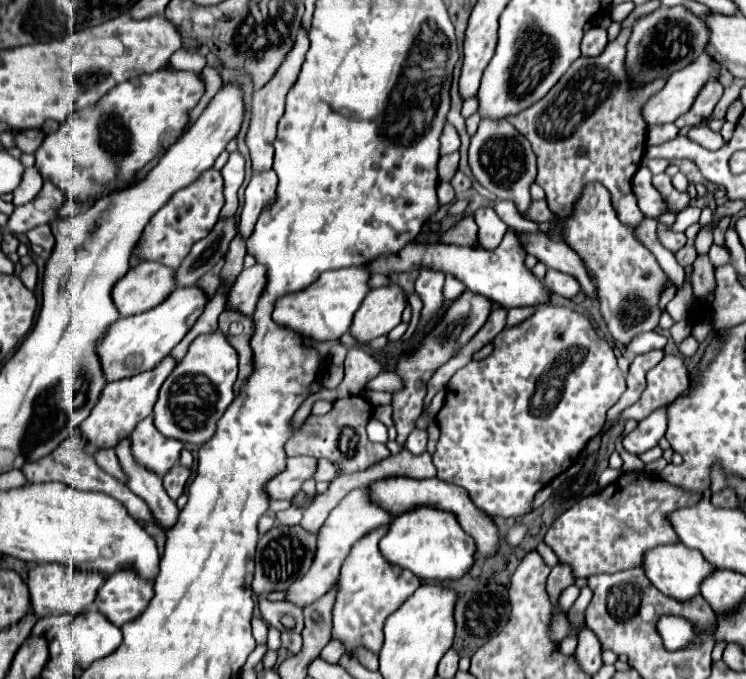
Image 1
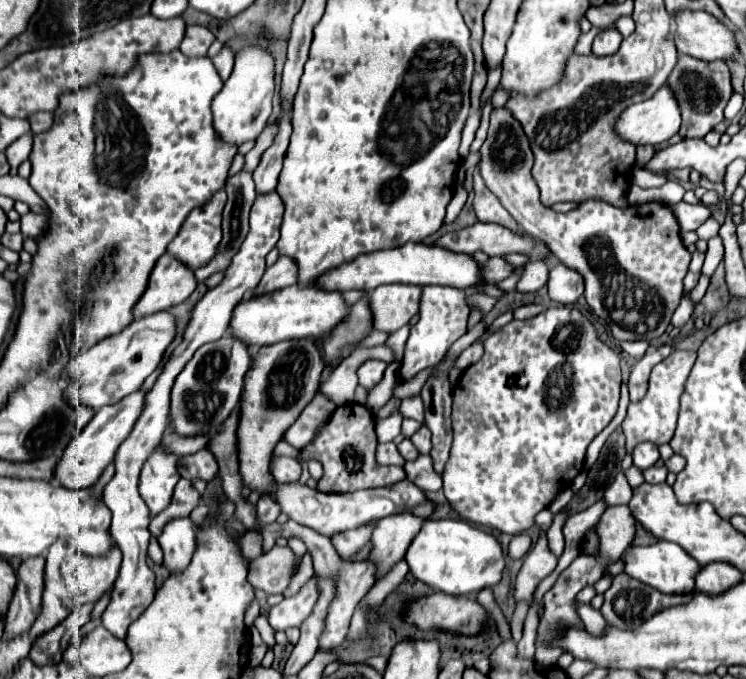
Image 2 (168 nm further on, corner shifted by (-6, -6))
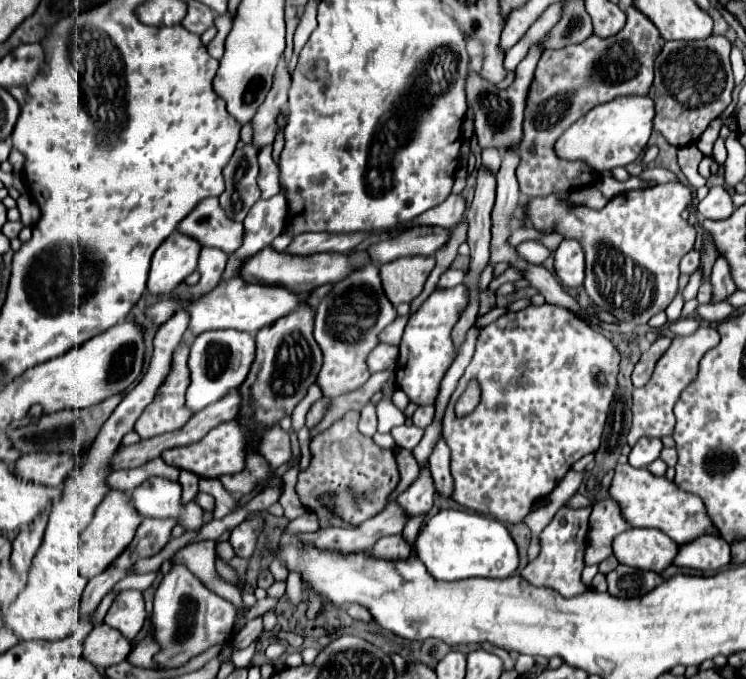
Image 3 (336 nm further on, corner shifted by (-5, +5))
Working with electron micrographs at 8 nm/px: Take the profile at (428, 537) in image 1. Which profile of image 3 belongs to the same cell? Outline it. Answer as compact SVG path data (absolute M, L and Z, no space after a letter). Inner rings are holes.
M441 509L437 515L427 519L415 539L415 553L427 567L427 571L441 581L459 581L471 577L509 577L517 565L517 547L497 519L457 511L457 509Z

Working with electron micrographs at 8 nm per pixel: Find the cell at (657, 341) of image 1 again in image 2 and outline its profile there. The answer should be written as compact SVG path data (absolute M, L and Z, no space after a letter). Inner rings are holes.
M622 342L622 350L634 358L642 358L648 350L648 342Z

